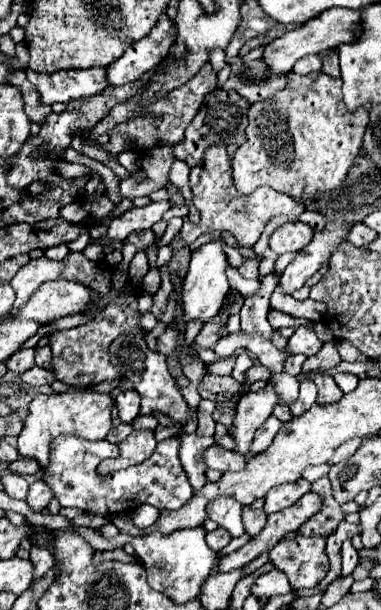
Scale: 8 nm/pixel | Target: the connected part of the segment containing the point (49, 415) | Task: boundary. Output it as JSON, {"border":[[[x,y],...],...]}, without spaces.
{"border":[[[63,392],[63,394],[37,394],[29,404],[29,416],[25,418],[25,428],[19,434],[17,450],[23,458],[33,458],[41,468],[49,464],[49,446],[53,438],[61,434],[73,434],[85,440],[105,440],[111,430],[111,406],[109,394],[95,392]]]}

